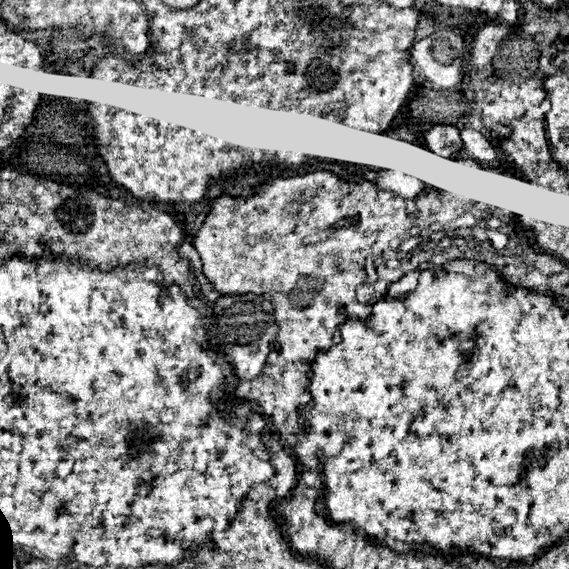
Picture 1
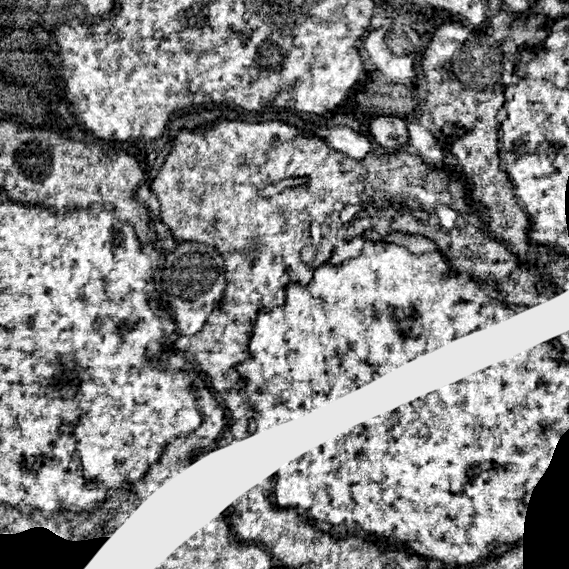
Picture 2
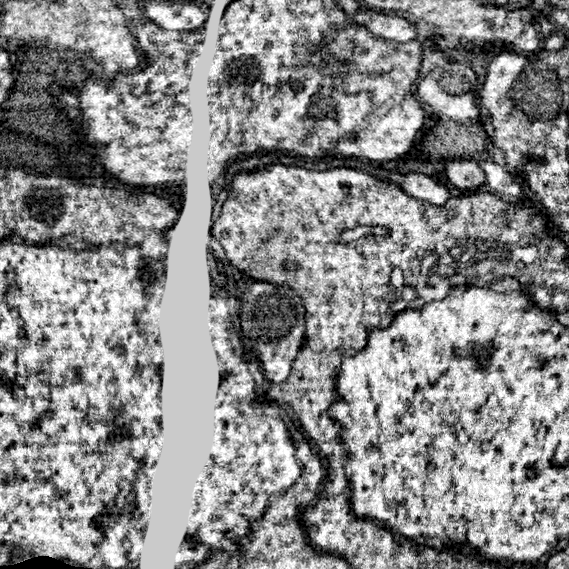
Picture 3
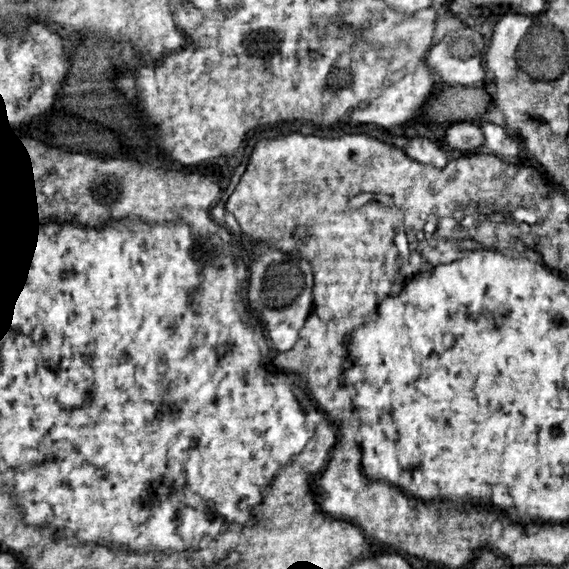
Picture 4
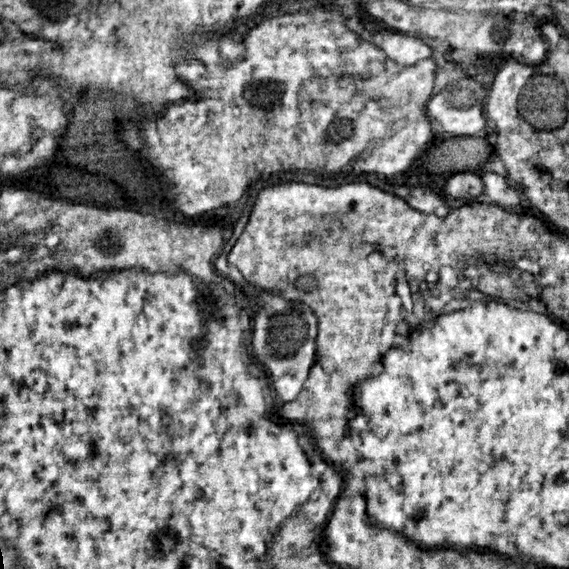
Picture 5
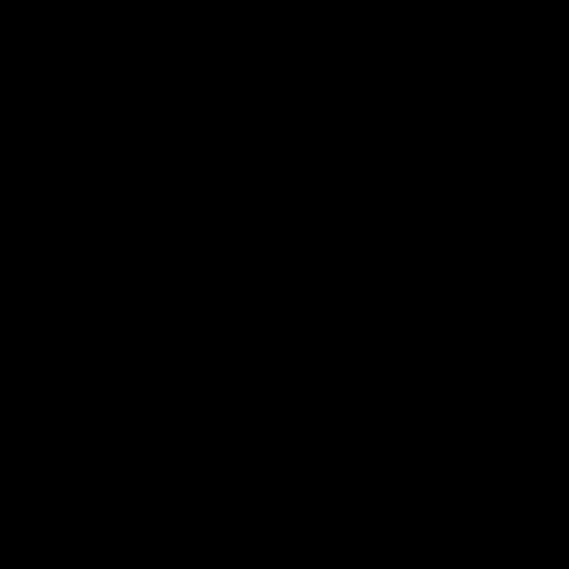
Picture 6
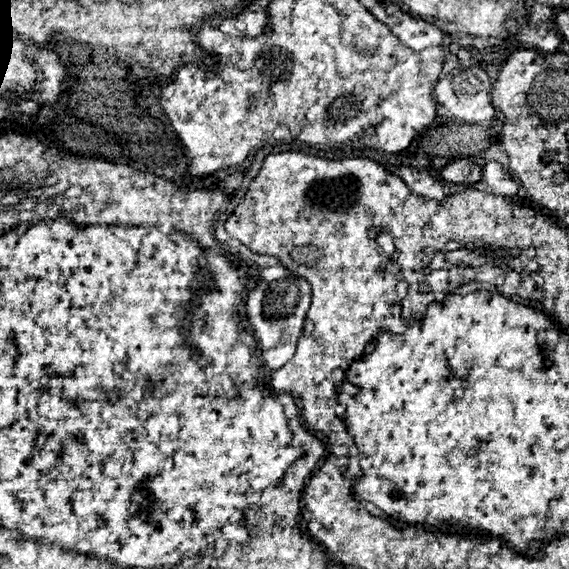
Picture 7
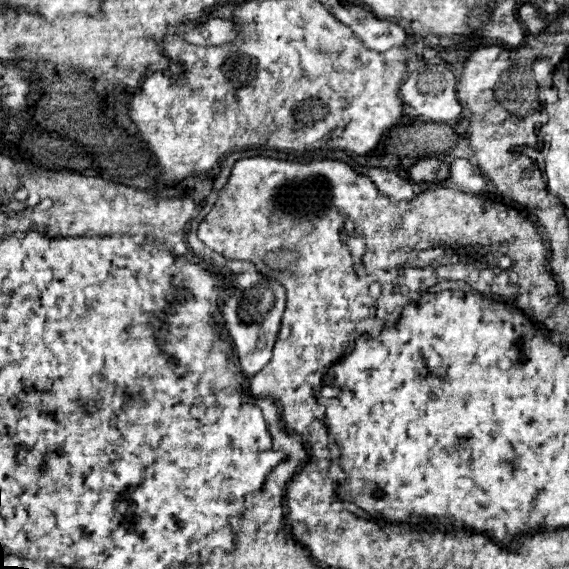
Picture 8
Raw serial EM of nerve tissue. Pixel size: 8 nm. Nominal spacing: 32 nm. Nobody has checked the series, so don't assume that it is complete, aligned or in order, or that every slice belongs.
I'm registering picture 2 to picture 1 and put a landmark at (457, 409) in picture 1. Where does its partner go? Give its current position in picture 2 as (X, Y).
(406, 414)

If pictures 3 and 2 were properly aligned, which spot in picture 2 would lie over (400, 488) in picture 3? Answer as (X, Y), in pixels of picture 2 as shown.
(326, 475)

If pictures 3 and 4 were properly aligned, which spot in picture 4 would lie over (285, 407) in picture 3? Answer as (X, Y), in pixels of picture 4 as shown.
(291, 376)

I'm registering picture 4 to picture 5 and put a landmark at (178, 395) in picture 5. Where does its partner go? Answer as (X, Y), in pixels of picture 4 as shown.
(175, 344)

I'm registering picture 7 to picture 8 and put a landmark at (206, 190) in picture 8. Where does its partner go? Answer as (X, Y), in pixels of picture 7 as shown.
(236, 183)

